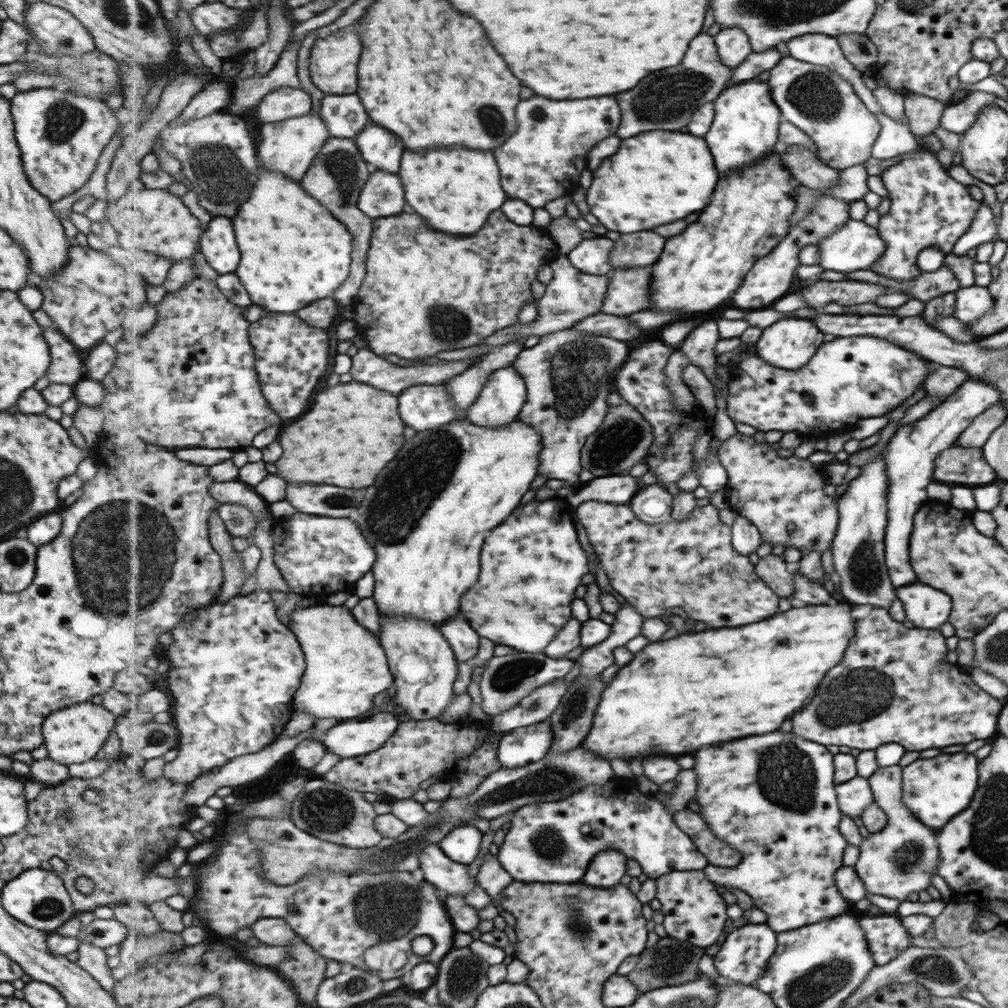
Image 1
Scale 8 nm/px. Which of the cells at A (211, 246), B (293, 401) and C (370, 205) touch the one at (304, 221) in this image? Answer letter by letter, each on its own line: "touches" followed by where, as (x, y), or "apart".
A: touches (237, 244)
B: touches (282, 312)
C: apart

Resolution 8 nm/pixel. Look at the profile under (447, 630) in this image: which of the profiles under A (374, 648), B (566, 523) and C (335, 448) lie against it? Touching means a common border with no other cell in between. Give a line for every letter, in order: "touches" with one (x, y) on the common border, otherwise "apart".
A: apart
B: touches (472, 626)
C: apart

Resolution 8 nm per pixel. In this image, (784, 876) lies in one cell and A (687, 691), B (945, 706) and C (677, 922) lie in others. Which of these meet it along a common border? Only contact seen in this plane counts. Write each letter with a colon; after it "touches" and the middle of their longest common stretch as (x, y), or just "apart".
A: touches (738, 738)
B: touches (808, 739)
C: touches (708, 879)

